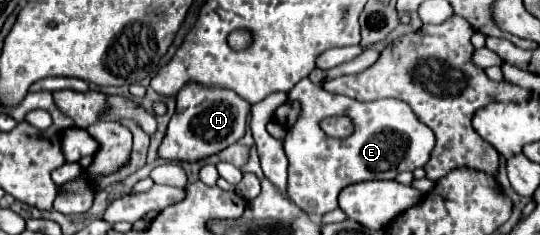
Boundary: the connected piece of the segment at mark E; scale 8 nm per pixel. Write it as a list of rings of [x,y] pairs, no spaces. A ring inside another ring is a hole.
[[[302,78],[292,90],[290,90],[290,100],[300,100],[302,104],[302,114],[298,122],[288,130],[284,138],[283,146],[288,156],[288,198],[300,206],[304,212],[310,214],[326,214],[338,208],[338,194],[342,188],[364,182],[364,180],[394,180],[400,172],[420,168],[428,162],[430,152],[434,148],[434,134],[432,130],[418,122],[410,106],[402,100],[394,98],[384,98],[384,100],[372,100],[372,102],[358,102],[348,96],[340,94],[328,94],[320,86],[316,86],[310,78]],[[326,116],[346,116],[352,120],[352,134],[348,138],[330,138],[322,132],[318,122]]]

